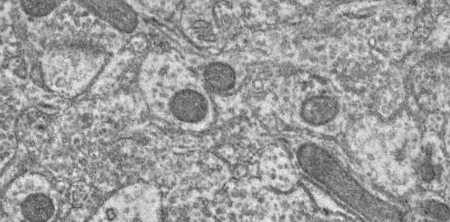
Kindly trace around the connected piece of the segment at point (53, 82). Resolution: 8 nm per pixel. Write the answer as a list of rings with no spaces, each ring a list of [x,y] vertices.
[[[83,45],[52,47],[41,55],[38,62],[42,73],[42,85],[48,90],[68,99],[84,96],[91,83],[107,61],[107,54],[100,49]]]

